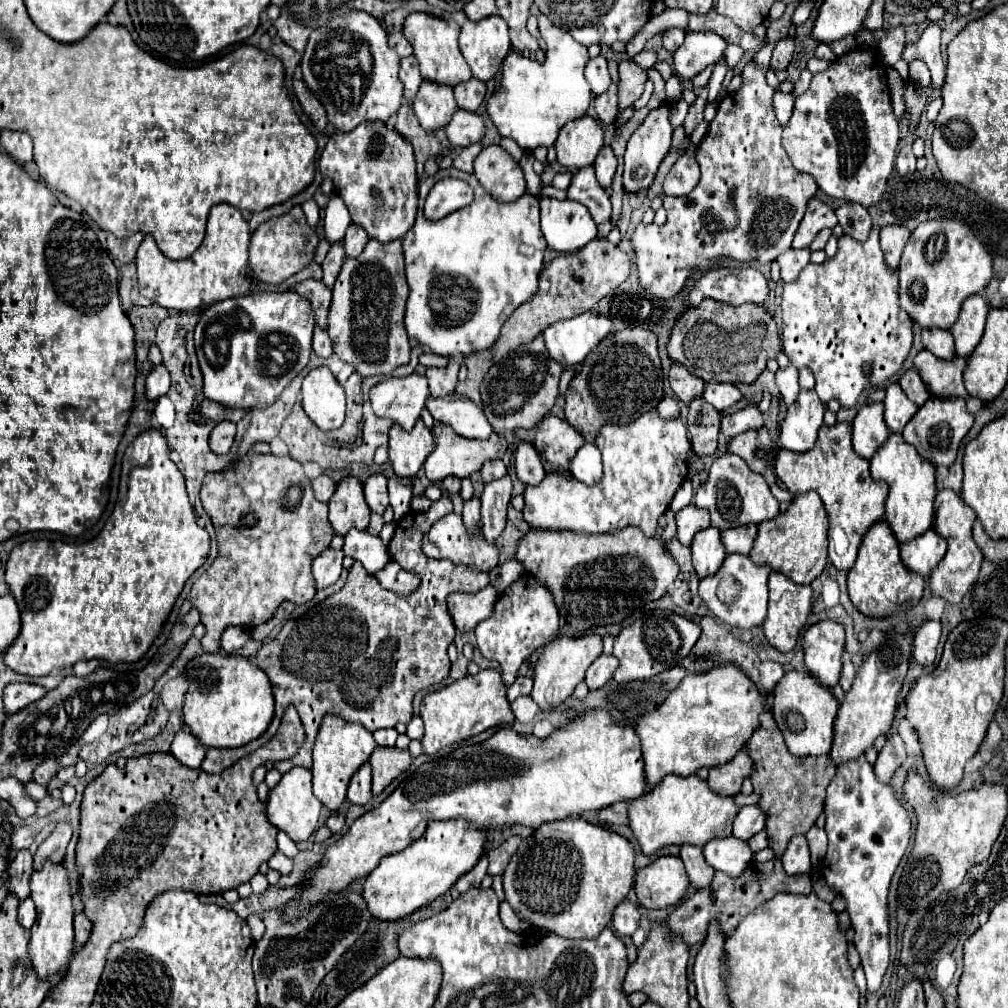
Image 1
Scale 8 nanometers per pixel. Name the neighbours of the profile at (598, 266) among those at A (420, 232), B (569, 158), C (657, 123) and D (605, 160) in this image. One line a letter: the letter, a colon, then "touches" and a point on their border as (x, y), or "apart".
A: touches (519, 306)
B: apart
C: apart
D: apart

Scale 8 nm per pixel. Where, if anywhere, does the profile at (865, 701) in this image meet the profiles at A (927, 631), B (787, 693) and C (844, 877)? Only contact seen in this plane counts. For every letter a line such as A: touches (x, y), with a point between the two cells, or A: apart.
A: touches (913, 642)
B: touches (833, 729)
C: touches (850, 760)

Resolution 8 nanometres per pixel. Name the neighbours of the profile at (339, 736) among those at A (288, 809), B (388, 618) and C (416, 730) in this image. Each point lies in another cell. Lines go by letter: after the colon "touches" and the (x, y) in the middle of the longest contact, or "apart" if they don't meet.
A: touches (312, 789)
B: touches (344, 720)
C: apart

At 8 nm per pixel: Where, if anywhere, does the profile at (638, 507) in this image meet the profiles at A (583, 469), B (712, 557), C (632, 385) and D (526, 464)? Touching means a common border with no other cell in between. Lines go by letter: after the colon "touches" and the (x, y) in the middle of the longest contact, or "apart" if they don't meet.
A: touches (601, 469)
B: apart
C: touches (620, 424)
D: touches (539, 482)

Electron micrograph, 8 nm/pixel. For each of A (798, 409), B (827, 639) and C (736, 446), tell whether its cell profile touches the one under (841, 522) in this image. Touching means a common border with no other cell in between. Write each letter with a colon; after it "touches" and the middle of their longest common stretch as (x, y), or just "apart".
A: touches (804, 450)
B: apart
C: touches (775, 456)

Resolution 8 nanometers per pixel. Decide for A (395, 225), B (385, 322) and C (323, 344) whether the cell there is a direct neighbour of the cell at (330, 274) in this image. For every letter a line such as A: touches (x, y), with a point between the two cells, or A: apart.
A: apart
B: touches (338, 273)
C: apart

